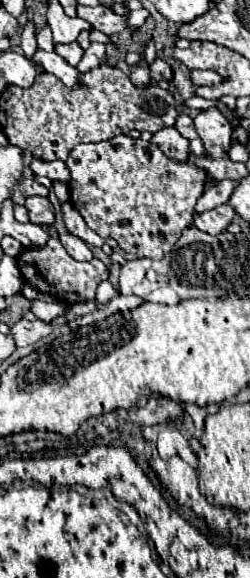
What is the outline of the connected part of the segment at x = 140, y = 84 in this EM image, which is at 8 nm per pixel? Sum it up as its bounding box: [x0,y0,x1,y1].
[130,66,152,88]

